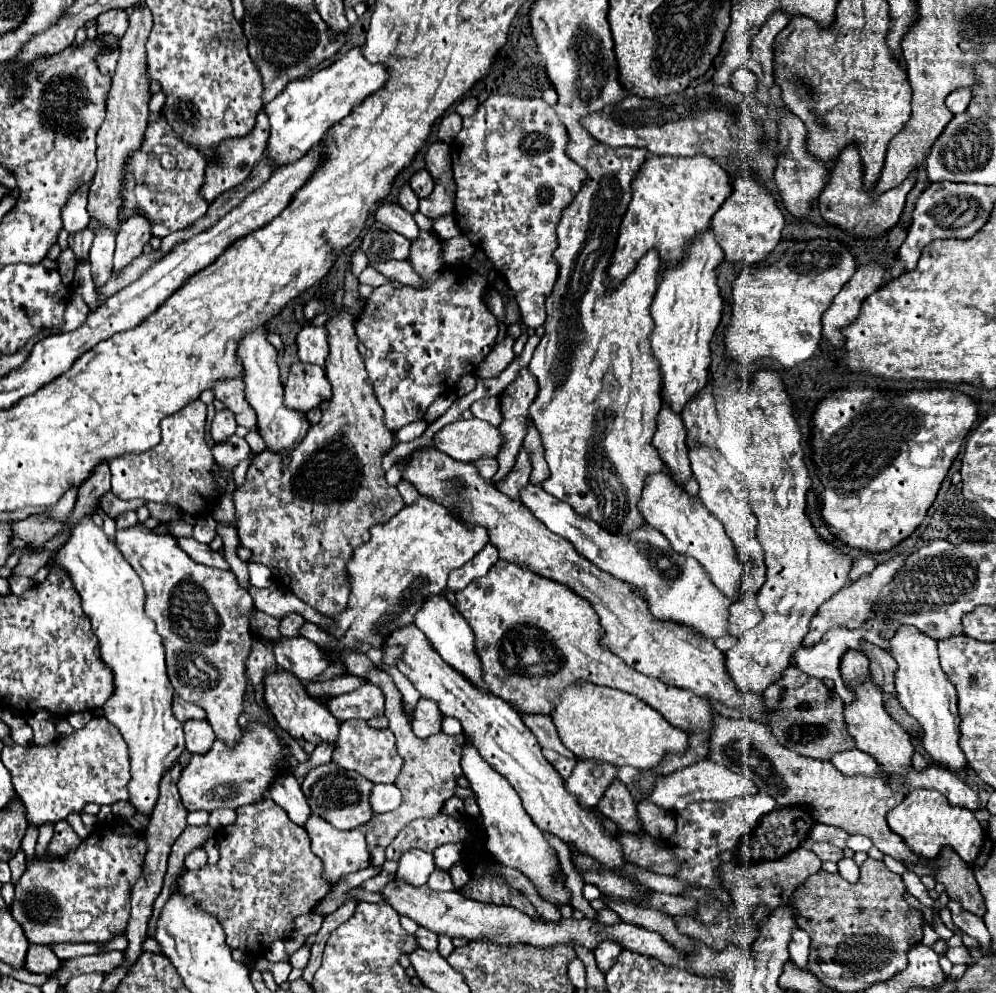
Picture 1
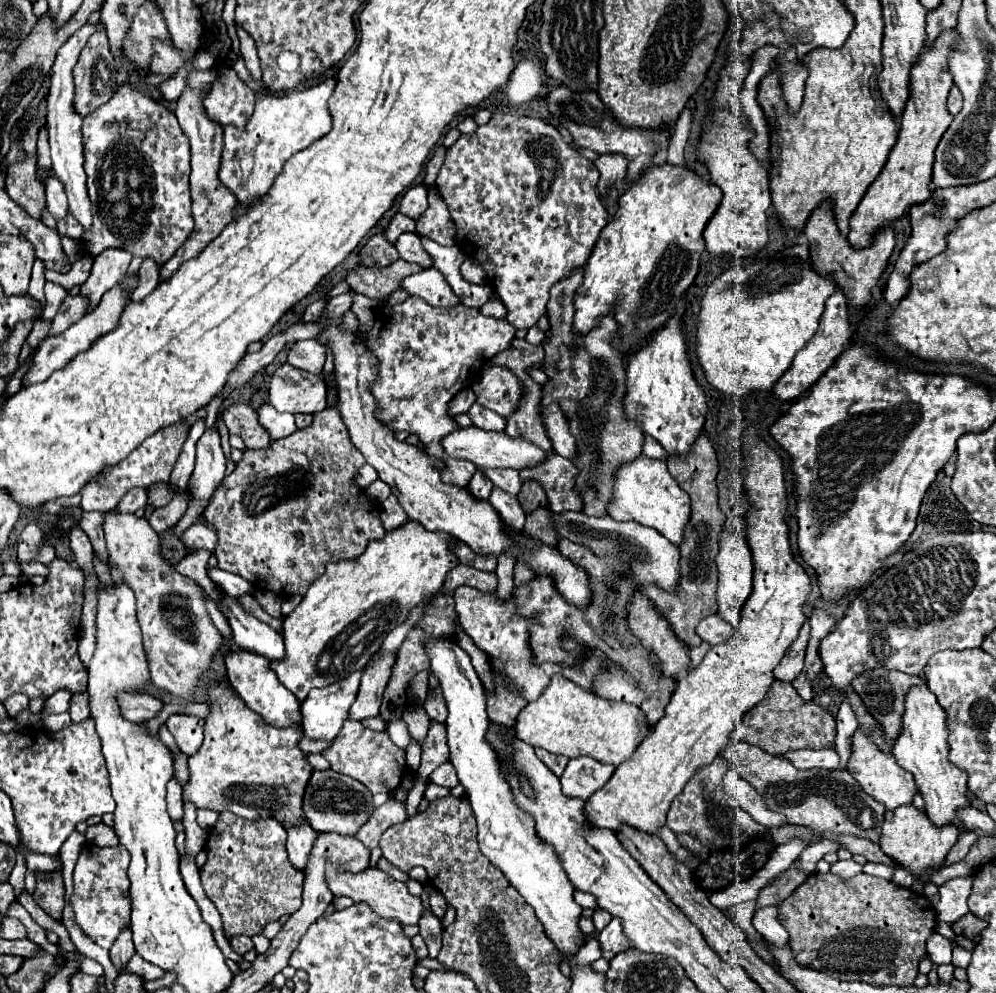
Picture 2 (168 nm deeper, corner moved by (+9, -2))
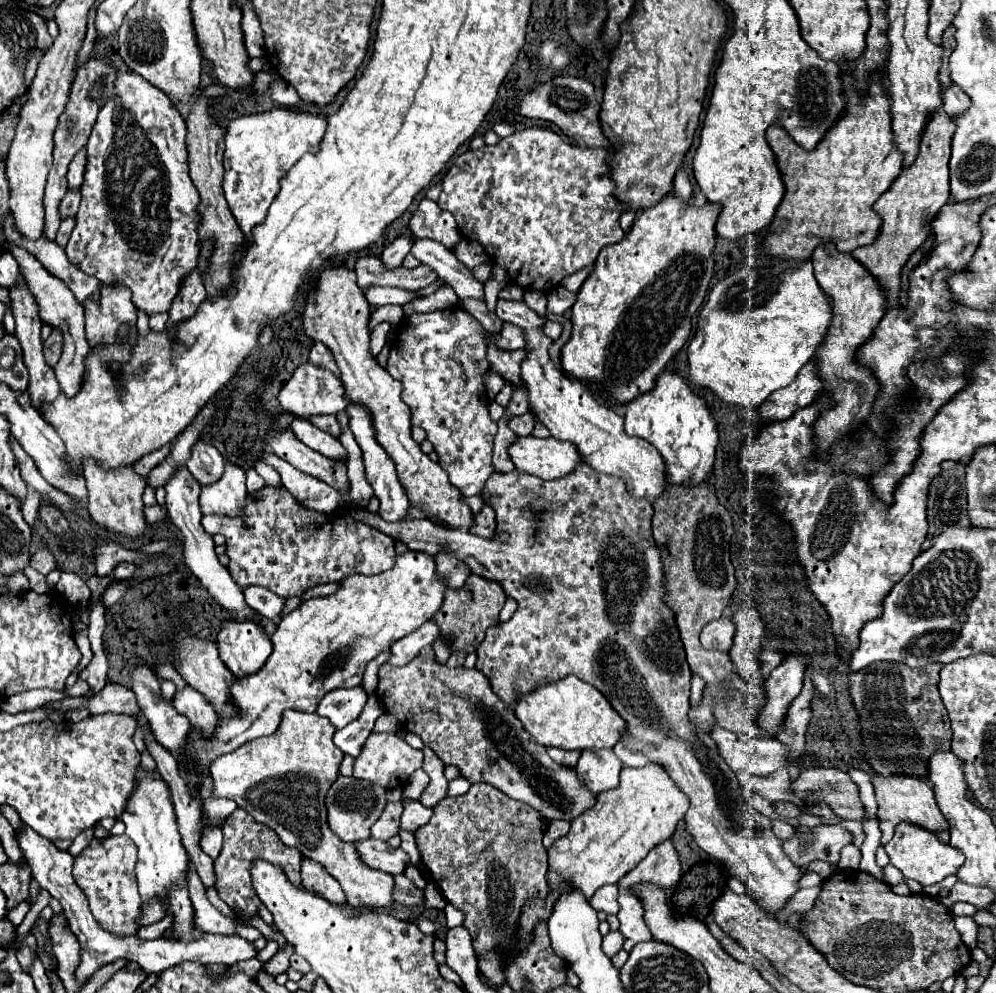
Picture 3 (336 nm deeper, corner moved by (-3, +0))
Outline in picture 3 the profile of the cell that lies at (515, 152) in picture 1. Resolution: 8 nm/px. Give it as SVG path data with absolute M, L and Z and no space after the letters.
M551 128L517 130L497 146L463 152L443 176L441 186L439 208L451 212L461 234L479 242L491 262L505 268L511 280L527 290L547 292L557 288L569 274L593 266L603 246L621 242L625 236L619 226L621 206L613 198L615 184L609 178L607 150L573 146Z

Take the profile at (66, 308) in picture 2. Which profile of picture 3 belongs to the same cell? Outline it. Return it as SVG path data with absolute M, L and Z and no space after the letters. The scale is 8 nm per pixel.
M53 330L51 336L43 342L43 356L45 356L45 362L53 368L61 356L61 350L63 350L63 336L59 330Z

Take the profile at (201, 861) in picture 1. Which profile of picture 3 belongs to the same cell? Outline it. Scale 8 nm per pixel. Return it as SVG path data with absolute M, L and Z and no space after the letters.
M135 666L131 672L131 690L137 696L143 716L149 720L153 736L173 754L179 756L191 724L185 716L177 714L171 700L165 700L159 688L159 678L149 666Z

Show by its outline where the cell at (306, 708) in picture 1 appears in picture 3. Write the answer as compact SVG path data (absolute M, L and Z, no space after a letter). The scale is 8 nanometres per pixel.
M223 620L217 634L217 646L221 660L237 678L261 670L273 650L269 636L249 620Z

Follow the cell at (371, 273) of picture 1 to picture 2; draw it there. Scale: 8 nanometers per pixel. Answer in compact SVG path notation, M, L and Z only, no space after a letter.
M397 260L391 266L385 268L365 268L365 266L357 266L347 274L347 284L359 292L365 294L367 298L373 300L383 300L387 298L391 292L399 290L399 284L405 276L421 272L423 268L419 264L407 262L407 260Z

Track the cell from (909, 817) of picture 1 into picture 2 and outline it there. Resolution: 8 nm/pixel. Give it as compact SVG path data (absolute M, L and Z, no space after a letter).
M905 804L901 808L893 808L893 810L885 812L883 834L881 834L879 846L899 866L907 868L913 876L917 876L923 870L943 864L943 858L955 846L957 838L959 838L959 828L955 824L945 824L939 828L929 820L927 812L915 808L913 804Z

